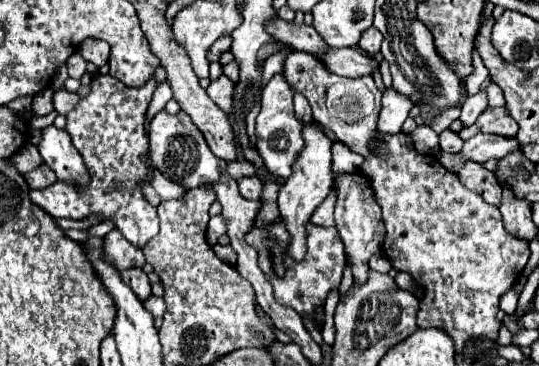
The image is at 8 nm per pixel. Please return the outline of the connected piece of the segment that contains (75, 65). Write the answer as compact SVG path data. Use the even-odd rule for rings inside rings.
M73 53L69 59L67 59L67 67L69 67L69 76L73 79L81 79L83 73L87 71L87 62L79 55L79 53Z

